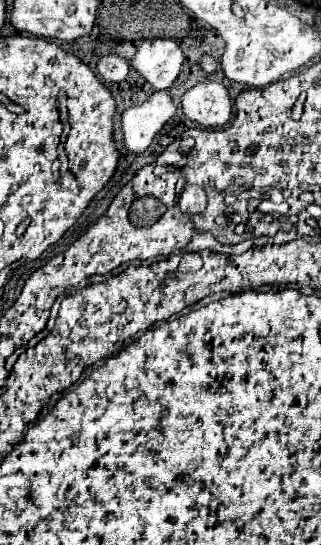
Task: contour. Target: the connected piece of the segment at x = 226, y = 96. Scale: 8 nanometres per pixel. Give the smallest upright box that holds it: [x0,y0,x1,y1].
[182,81,232,127]

